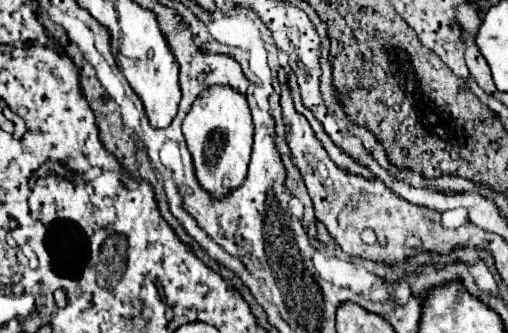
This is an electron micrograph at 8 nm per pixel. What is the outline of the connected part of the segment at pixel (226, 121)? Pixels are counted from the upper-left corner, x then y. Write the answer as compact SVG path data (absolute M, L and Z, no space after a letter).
M218 85L202 91L182 123L182 133L194 161L196 179L200 181L202 189L208 189L212 197L228 197L232 189L238 189L244 183L244 177L248 173L248 163L250 163L250 151L252 151L252 115L244 95L236 93L230 87L218 87Z

